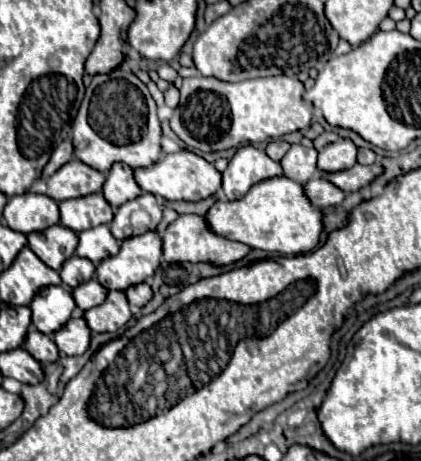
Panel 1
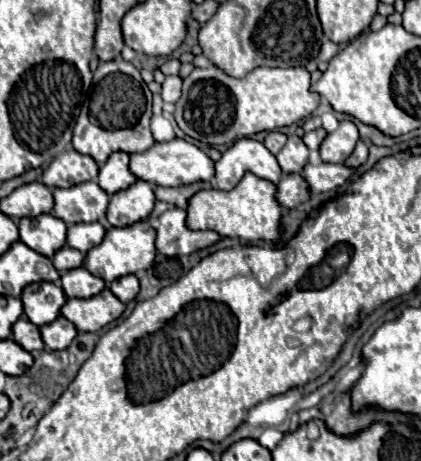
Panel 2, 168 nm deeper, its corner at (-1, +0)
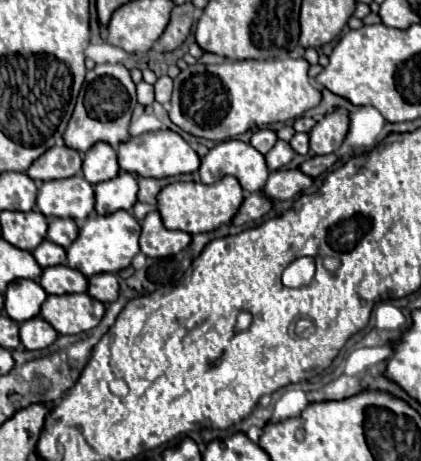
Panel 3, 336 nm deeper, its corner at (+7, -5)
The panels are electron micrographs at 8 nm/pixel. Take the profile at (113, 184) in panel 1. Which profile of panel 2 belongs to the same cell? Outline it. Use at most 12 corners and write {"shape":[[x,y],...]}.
{"shape":[[114,151],[96,181],[108,195],[132,185],[128,153]]}

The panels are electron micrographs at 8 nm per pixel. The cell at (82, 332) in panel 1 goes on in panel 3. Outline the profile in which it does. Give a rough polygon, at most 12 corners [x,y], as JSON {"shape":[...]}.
{"shape":[[42,318],[20,324],[26,350],[48,348],[58,332]]}

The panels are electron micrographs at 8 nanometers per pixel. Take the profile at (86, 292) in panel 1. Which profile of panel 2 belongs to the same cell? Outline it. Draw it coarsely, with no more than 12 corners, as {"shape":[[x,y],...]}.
{"shape":[[84,267],[62,273],[66,297],[92,297],[104,279]]}

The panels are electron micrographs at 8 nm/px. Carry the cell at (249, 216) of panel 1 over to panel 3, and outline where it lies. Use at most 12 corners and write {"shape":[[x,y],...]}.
{"shape":[[232,176],[174,182],[158,194],[168,230],[230,224],[244,202]]}

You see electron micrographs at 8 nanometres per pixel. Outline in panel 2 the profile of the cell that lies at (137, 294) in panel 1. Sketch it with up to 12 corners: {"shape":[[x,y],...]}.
{"shape":[[134,275],[108,285],[122,303],[138,295],[140,283]]}

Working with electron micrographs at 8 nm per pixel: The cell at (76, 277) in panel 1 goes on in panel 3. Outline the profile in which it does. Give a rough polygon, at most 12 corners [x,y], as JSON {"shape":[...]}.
{"shape":[[44,240],[34,252],[42,268],[66,264],[64,248]]}

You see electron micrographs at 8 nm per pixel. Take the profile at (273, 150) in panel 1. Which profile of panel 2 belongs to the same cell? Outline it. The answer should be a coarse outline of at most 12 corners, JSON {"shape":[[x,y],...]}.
{"shape":[[280,131],[268,133],[266,149],[274,155],[284,147],[286,135]]}

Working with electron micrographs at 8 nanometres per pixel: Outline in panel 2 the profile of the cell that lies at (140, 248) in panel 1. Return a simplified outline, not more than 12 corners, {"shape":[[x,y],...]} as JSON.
{"shape":[[148,221],[108,227],[84,255],[106,283],[148,269],[156,231]]}

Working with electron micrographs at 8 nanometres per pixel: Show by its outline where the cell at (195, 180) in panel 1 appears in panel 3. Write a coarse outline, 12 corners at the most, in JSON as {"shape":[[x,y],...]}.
{"shape":[[172,130],[130,138],[118,164],[134,176],[198,172],[200,158]]}

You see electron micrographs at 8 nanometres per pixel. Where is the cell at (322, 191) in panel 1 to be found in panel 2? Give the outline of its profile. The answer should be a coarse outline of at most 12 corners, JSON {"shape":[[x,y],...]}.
{"shape":[[286,175],[276,185],[276,201],[292,209],[310,197],[304,177]]}

